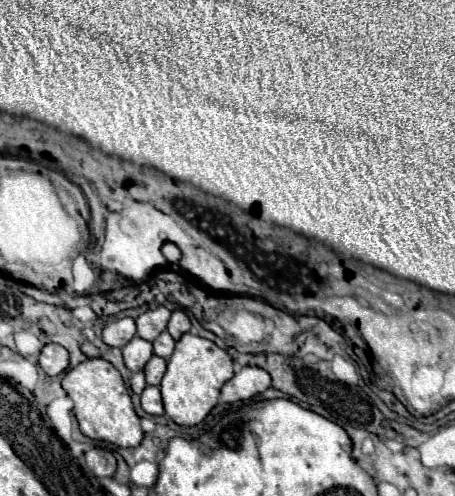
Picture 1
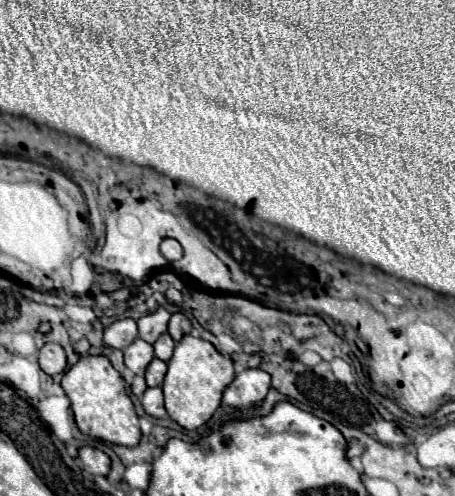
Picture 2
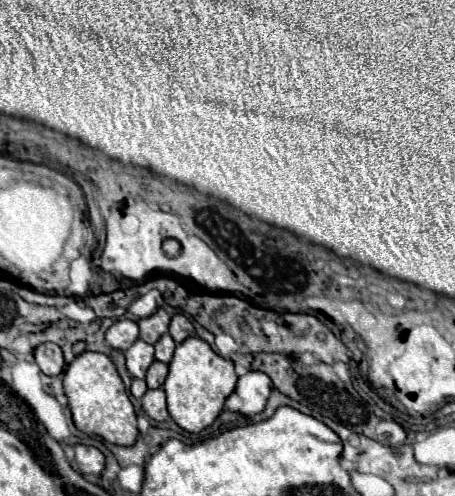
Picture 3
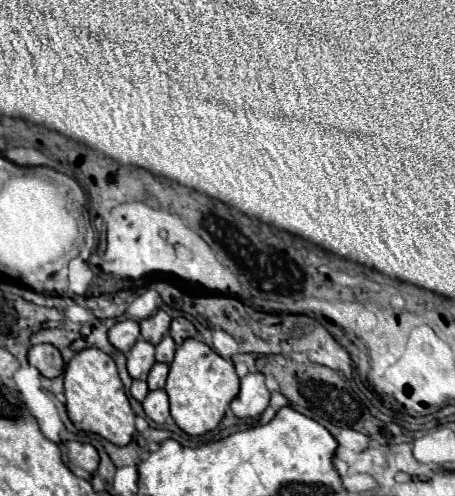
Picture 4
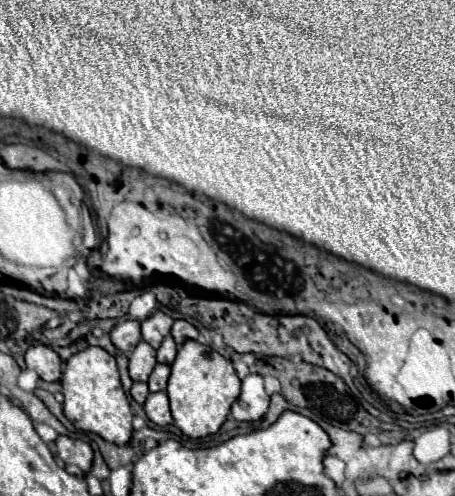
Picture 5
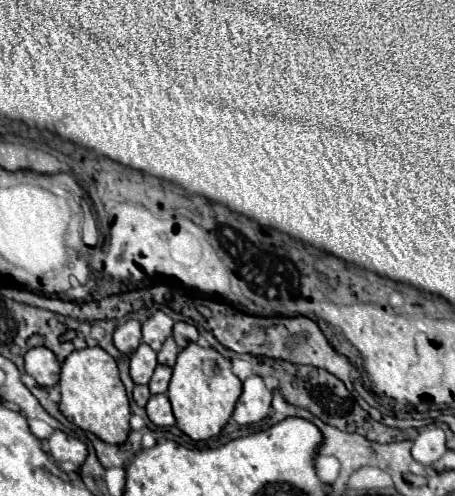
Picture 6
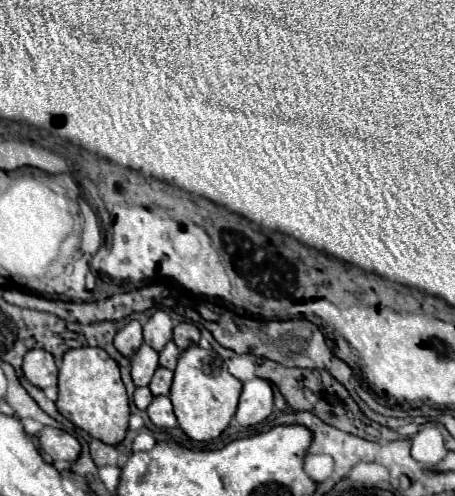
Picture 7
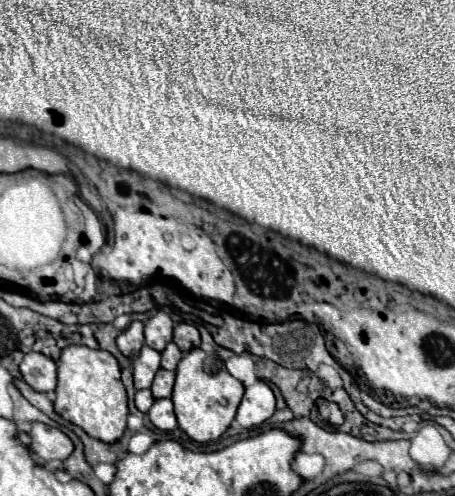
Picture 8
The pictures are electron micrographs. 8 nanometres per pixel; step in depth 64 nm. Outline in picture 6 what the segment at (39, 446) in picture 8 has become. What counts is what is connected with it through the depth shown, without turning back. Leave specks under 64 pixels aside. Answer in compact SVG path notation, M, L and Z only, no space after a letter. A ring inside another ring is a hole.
M54 430L48 438L48 452L56 462L74 462L76 466L80 466L86 458L86 444L82 444L78 438L72 438L60 430Z

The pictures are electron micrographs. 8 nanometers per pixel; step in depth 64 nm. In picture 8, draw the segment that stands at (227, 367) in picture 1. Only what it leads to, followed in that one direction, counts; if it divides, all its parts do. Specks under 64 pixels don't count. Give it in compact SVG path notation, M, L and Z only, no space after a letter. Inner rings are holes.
M194 348L184 354L176 370L174 384L174 412L180 428L196 442L210 442L220 438L236 416L240 400L244 396L244 386L234 376L228 374L224 362L216 354L208 354L202 348Z

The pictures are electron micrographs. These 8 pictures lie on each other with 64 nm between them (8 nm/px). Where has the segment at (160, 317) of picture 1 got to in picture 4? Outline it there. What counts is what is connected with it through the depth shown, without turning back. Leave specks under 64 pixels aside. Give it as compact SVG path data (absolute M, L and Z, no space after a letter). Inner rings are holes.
M158 310L154 316L140 320L140 330L142 330L140 334L146 342L156 346L162 340L162 336L168 334L170 322L172 322L172 318L164 310Z

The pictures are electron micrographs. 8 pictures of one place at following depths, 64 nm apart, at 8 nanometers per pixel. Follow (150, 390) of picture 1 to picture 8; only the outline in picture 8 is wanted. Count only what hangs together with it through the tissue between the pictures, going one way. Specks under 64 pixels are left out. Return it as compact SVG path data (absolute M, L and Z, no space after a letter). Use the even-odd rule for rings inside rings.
M170 398L154 400L154 404L152 404L150 412L148 412L148 418L150 418L150 422L152 422L156 428L160 428L160 430L174 430L174 428L178 426Z

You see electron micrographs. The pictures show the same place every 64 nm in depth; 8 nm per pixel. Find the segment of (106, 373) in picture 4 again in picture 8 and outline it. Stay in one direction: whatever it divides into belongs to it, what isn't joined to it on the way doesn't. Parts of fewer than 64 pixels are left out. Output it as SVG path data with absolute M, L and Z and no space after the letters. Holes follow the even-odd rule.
M66 346L58 360L58 386L56 386L56 402L54 412L60 414L64 420L80 426L88 436L102 440L102 442L118 442L126 430L128 418L128 400L126 390L120 380L120 364L118 360L106 350L92 350L88 346Z

